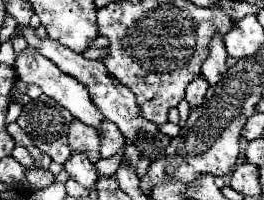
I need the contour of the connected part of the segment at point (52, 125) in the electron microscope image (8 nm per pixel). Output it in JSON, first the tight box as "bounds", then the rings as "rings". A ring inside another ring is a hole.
{"bounds":[17,95,73,163],"rings":[[[47,95],[31,99],[23,105],[17,125],[33,139],[33,143],[45,151],[55,163],[63,163],[71,149],[67,145],[69,125],[73,117],[59,103],[51,101]]]}

